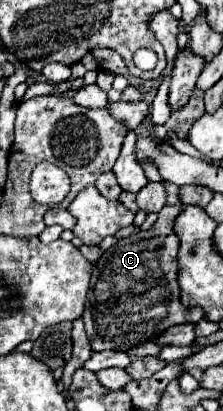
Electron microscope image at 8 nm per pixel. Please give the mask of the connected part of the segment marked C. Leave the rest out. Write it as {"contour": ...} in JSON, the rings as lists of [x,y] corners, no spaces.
{"contour":[[[165,182],[165,186],[167,186],[167,204],[159,212],[157,222],[145,232],[137,232],[129,238],[121,238],[113,248],[103,252],[101,260],[93,268],[91,288],[87,294],[83,320],[85,320],[85,330],[89,334],[89,340],[91,340],[91,348],[95,352],[99,352],[99,350],[123,350],[123,352],[127,352],[127,350],[131,350],[143,342],[155,340],[161,332],[165,332],[171,326],[185,324],[185,322],[197,324],[205,314],[203,308],[199,308],[199,306],[187,308],[181,304],[181,288],[177,282],[179,238],[173,230],[173,222],[179,216],[179,212],[183,212],[183,204],[179,200],[179,186],[175,186],[171,182],[169,184]]]}

